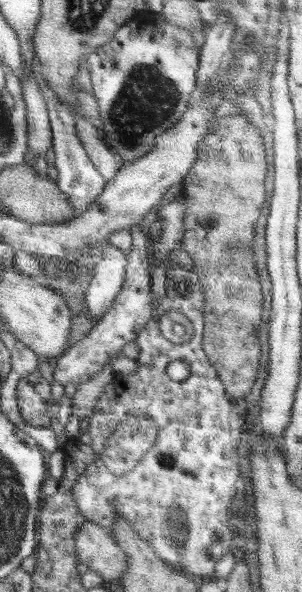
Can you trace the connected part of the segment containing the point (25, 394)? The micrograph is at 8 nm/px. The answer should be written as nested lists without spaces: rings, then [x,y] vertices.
[[[28,376],[18,382],[17,404],[20,408],[20,417],[34,427],[49,425],[47,402],[36,390],[34,383],[27,380]]]

